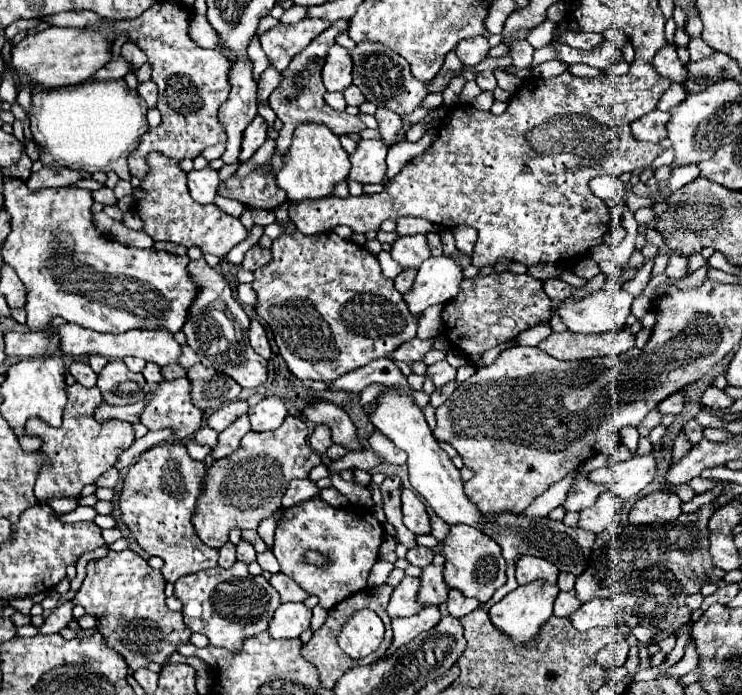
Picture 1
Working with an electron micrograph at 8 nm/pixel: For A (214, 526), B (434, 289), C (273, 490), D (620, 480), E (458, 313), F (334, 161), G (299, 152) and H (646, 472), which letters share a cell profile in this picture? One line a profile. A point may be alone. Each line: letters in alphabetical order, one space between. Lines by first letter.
A C
B
D H
E
F G

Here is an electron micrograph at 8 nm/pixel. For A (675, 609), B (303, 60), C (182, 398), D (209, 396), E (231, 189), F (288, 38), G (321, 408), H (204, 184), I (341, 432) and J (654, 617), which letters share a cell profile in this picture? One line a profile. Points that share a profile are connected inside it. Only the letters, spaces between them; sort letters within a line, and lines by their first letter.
A J
B
C
D
E
F
G I
H

